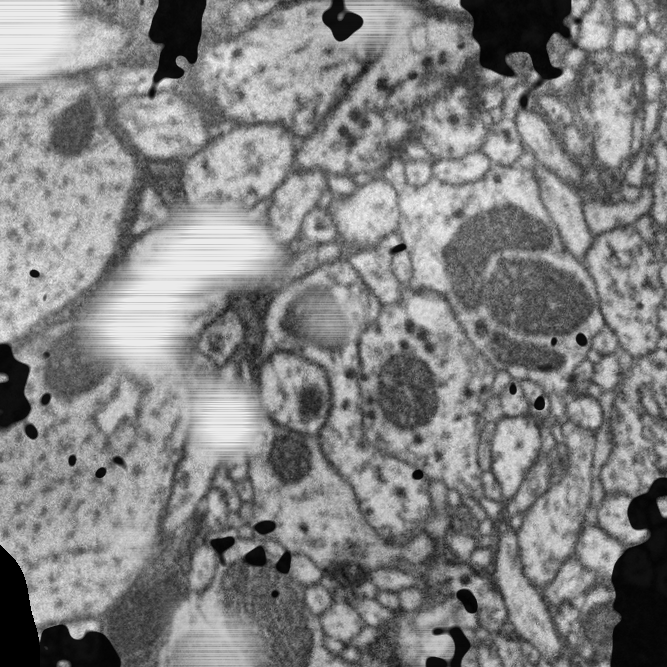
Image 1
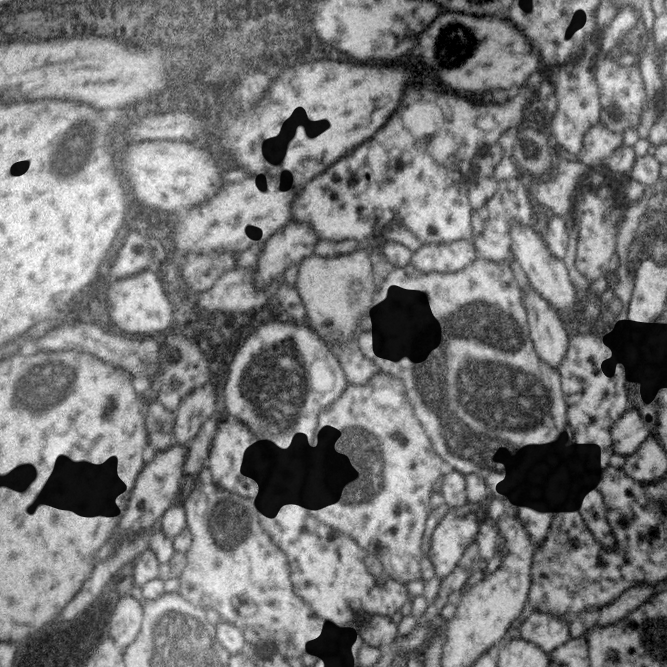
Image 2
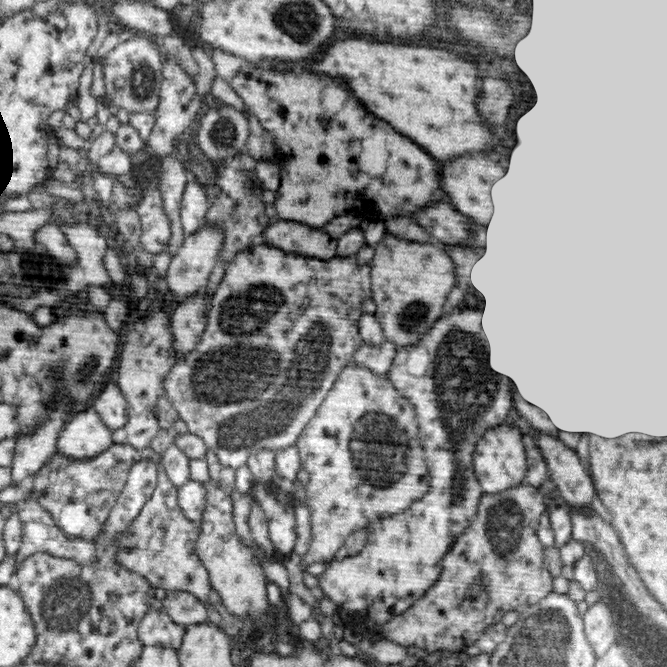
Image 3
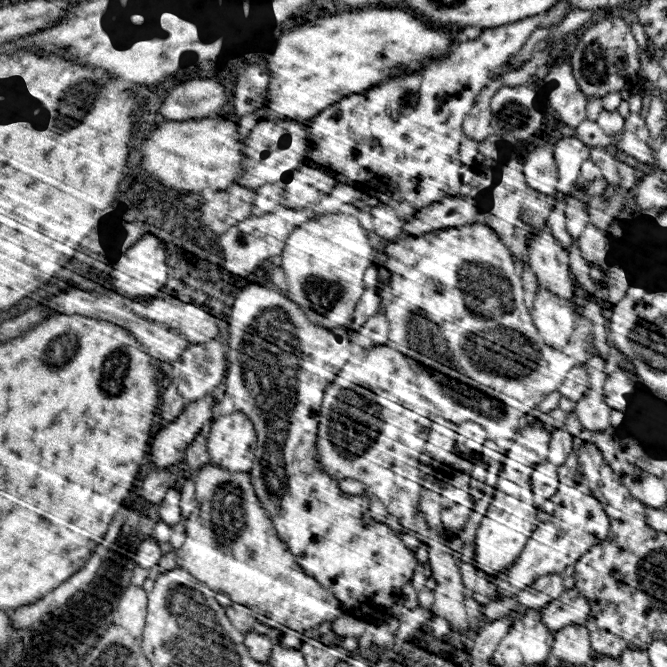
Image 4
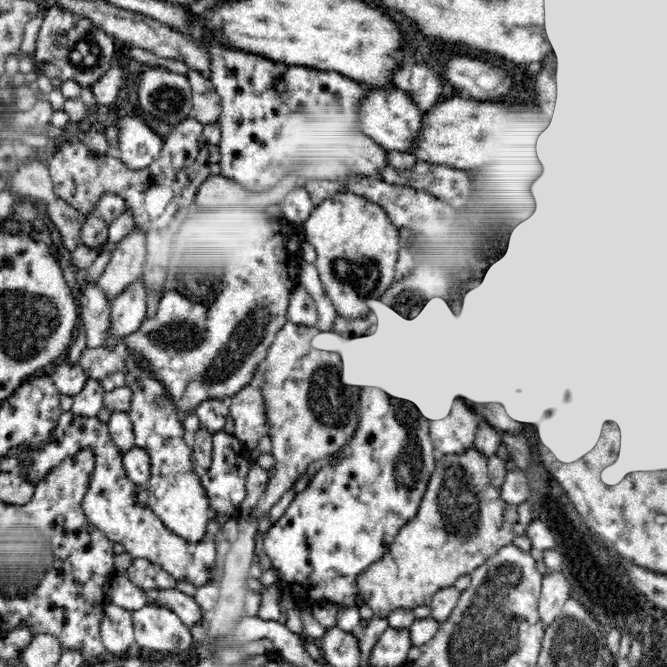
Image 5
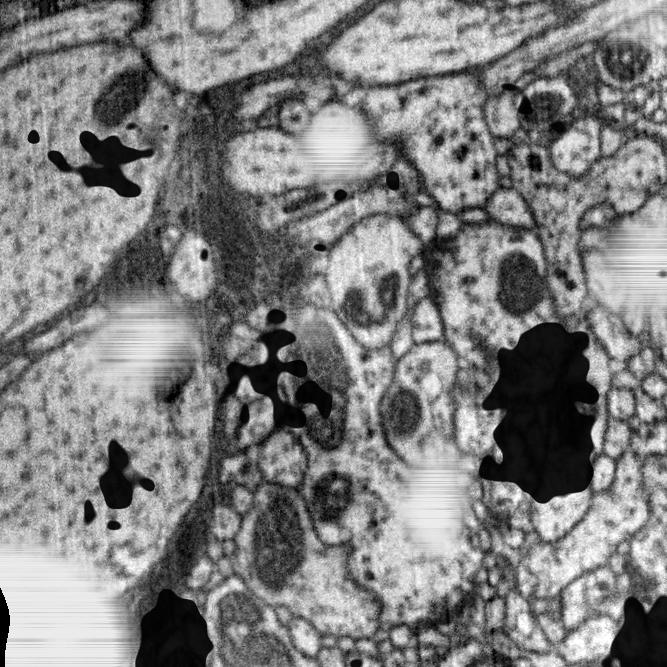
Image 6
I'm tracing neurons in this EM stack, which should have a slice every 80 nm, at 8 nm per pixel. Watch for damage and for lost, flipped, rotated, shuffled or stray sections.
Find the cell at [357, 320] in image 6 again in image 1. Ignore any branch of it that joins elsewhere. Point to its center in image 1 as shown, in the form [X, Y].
[372, 213]

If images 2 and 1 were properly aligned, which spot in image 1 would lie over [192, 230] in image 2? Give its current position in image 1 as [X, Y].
[212, 179]

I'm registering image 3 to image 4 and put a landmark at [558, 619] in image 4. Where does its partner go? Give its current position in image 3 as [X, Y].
[174, 644]

